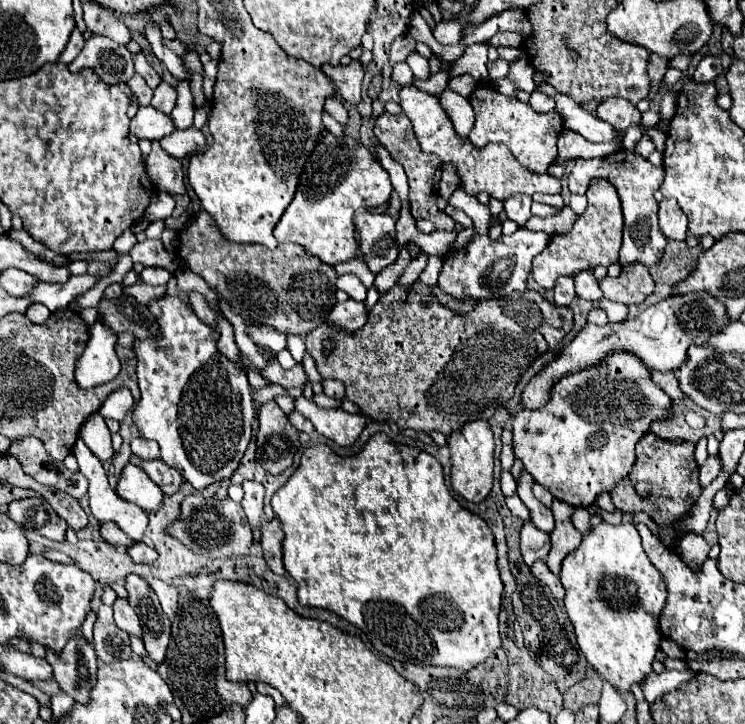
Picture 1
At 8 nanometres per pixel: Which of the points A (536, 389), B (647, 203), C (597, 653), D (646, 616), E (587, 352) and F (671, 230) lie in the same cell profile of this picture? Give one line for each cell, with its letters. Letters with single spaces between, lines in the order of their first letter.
A E
B
C D
F

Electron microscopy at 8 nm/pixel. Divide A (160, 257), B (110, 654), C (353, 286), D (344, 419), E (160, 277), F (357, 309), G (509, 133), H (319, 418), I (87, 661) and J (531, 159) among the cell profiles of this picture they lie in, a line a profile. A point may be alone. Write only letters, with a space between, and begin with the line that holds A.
A
B
C
D H
E
F
G J
I

